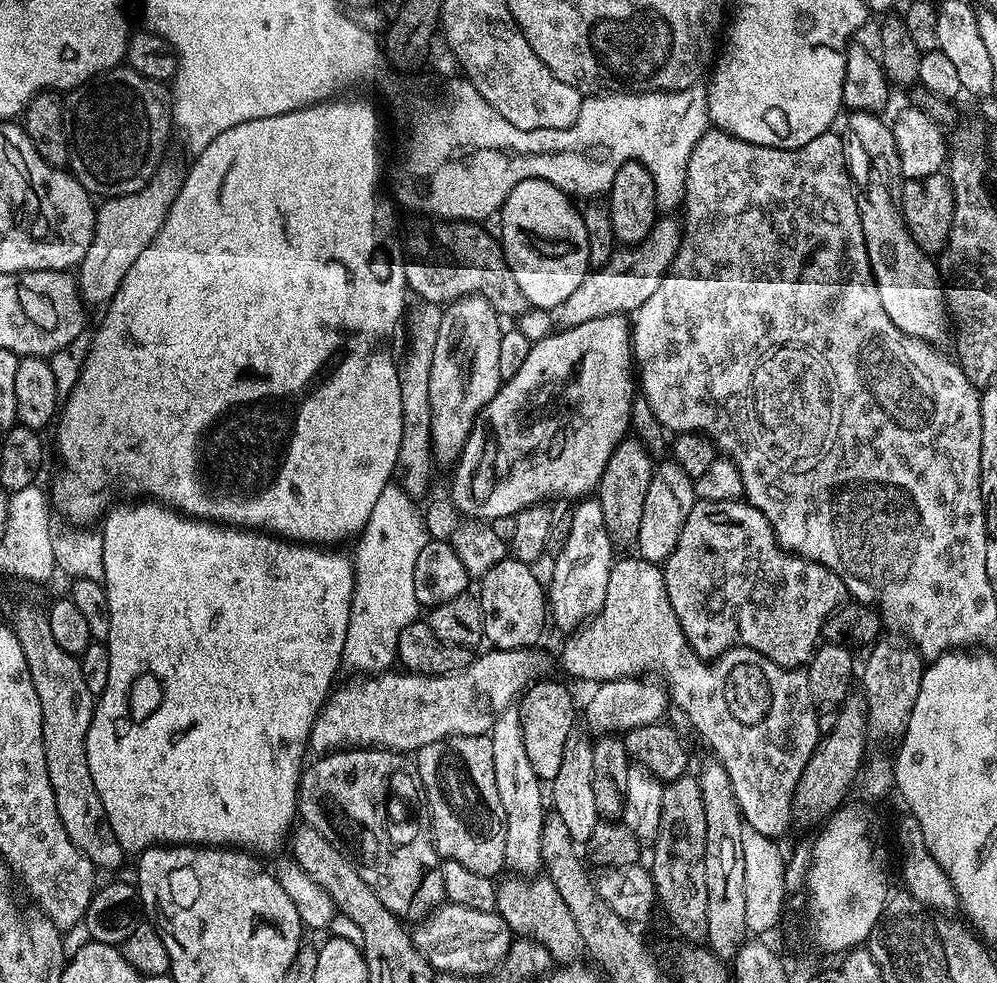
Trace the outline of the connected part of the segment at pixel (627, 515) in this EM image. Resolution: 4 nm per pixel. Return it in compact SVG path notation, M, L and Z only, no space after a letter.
M625 438L620 441L610 454L610 462L606 462L606 470L602 470L602 478L598 485L598 499L605 522L613 541L631 545L638 534L642 517L642 506L645 505L646 492L654 469L652 456L644 449L640 440Z

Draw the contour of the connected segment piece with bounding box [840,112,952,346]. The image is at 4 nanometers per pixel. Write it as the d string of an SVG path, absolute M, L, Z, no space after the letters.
M851 112L840 132L848 174L858 202L863 240L870 258L883 309L903 333L940 346L951 333L947 301L937 263L924 252L909 232L901 208L903 176L891 125L870 112Z

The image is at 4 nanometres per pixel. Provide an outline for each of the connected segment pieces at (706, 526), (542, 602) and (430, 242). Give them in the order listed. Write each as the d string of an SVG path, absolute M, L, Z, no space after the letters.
M743 499L731 500L730 502L706 502L697 500L693 509L690 510L689 517L682 526L681 533L678 535L677 545L669 554L668 559L663 562L664 581L666 582L666 594L670 598L670 606L674 606L674 614L684 631L684 637L688 640L688 646L692 651L698 653L701 660L705 662L715 661L723 652L729 648L737 646L741 648L753 648L754 651L762 653L768 660L773 660L778 666L783 668L800 668L800 652L811 653L817 647L817 637L820 636L822 626L826 618L846 600L846 589L842 578L838 574L831 572L826 566L822 566L813 560L805 560L802 556L797 556L781 548L776 543L776 535L770 526L770 522L753 504L745 502Z
M505 558L498 562L484 576L479 577L480 592L478 599L484 619L484 640L492 648L531 649L531 644L540 640L545 622L549 619L549 606L546 588L535 576L533 565L523 564L515 558Z
M454 220L433 223L432 232L416 236L412 240L412 252L417 256L406 270L408 287L420 295L425 304L447 306L463 296L485 296L490 306L501 317L519 318L528 311L530 305L526 294L514 282L512 267L504 257L504 247L499 239L487 232L480 222Z

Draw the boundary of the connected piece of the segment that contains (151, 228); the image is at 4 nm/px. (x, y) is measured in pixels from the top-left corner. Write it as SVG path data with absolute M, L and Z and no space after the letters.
M161 167L145 188L134 194L114 196L103 201L104 205L96 208L96 229L88 252L78 265L78 287L80 298L85 305L107 305L114 298L126 270L134 266L134 258L150 246L150 242L162 230L166 214L174 202L182 183L181 173L174 169Z

